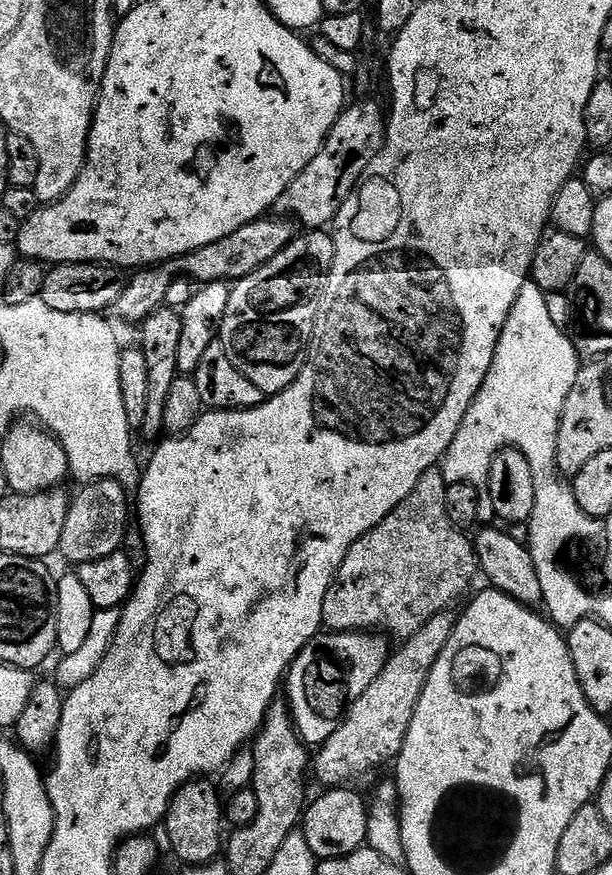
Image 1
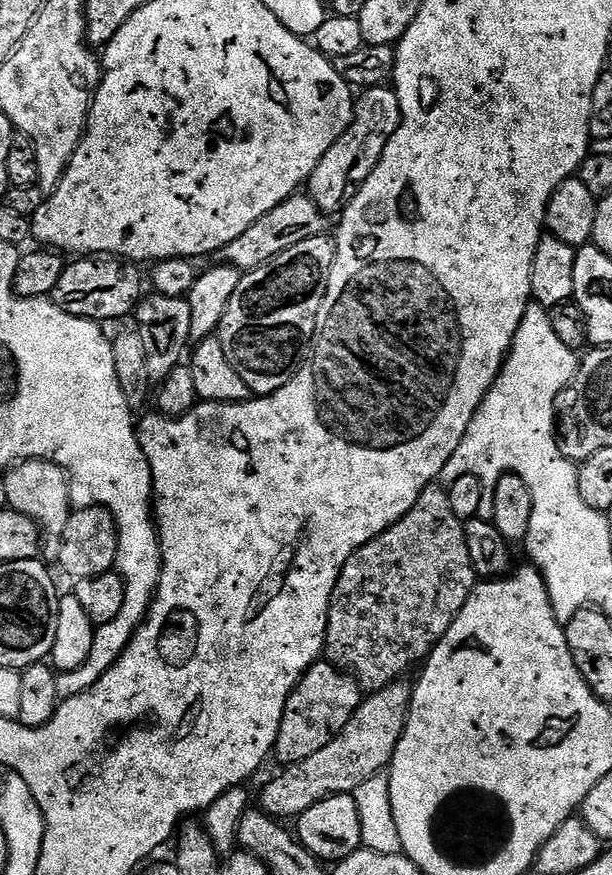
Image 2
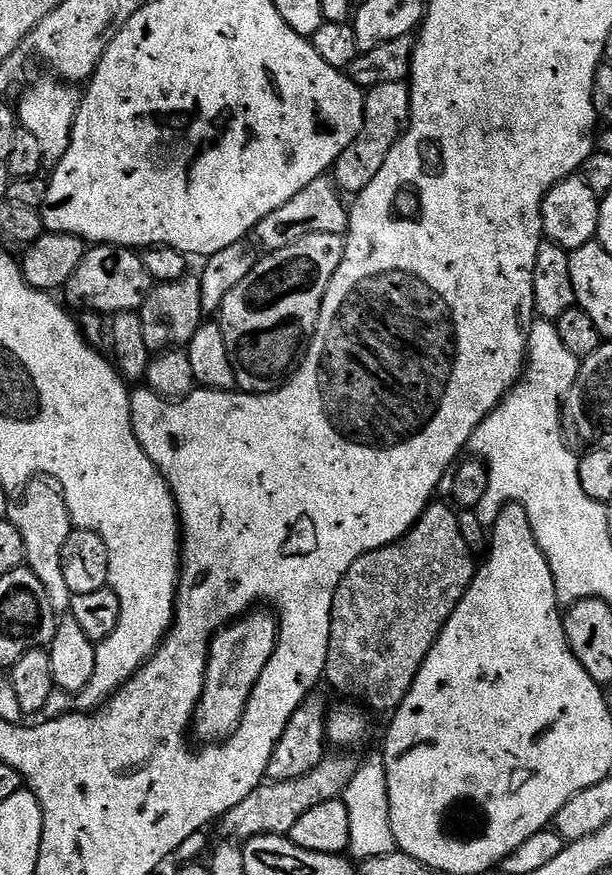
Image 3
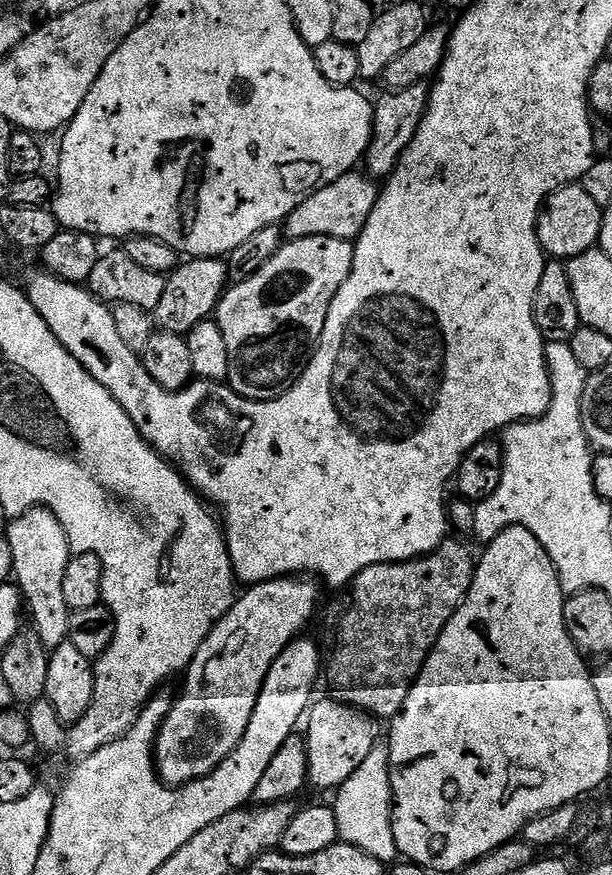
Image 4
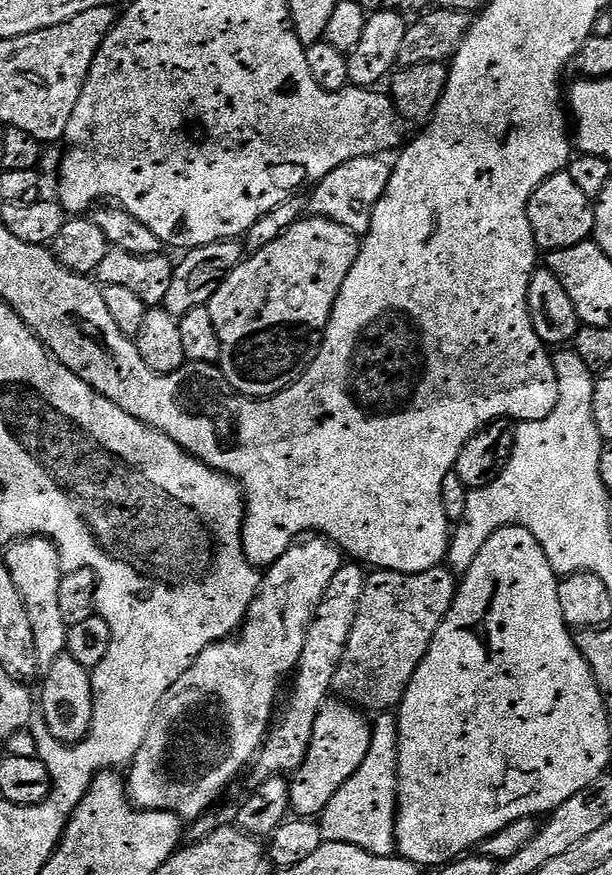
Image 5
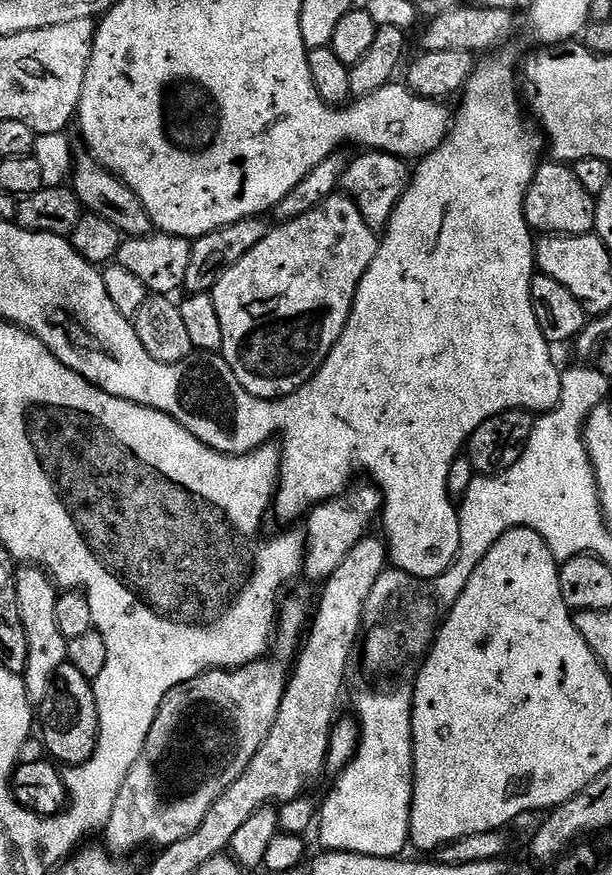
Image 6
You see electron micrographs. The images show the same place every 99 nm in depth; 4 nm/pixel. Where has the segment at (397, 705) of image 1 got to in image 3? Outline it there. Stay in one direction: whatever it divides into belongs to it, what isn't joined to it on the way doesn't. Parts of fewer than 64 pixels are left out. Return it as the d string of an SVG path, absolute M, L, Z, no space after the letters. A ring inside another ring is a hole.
M328 754L325 755L322 762L318 762L318 766L314 766L314 770L310 770L310 774L302 774L302 778L274 780L259 784L254 791L246 794L246 798L242 798L242 802L238 802L238 806L234 806L223 816L222 825L224 824L225 832L223 835L228 838L239 838L241 841L246 841L251 836L285 835L292 829L294 822L298 822L298 818L302 818L302 814L306 814L306 810L312 809L313 806L319 806L321 802L343 797L346 786L350 786L350 778L354 778L357 767L357 757Z

